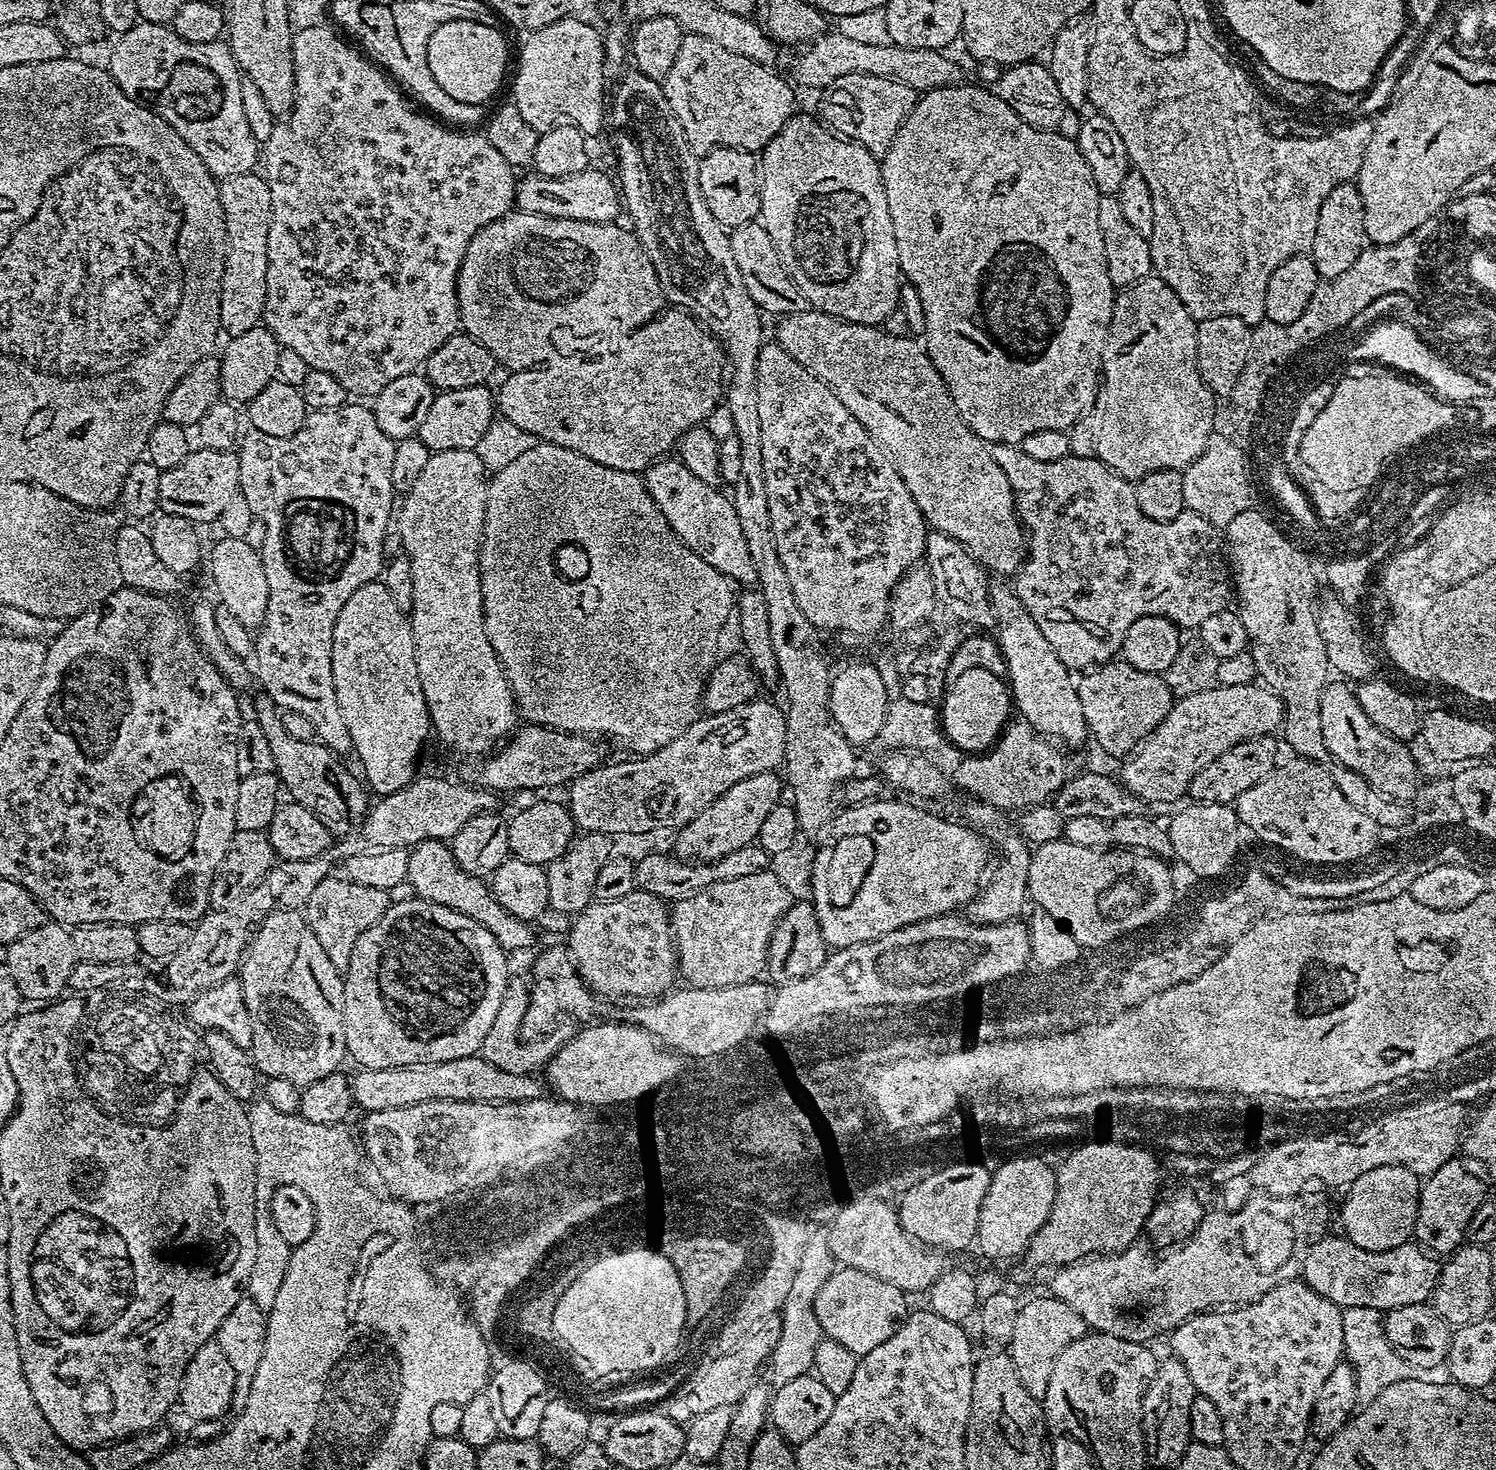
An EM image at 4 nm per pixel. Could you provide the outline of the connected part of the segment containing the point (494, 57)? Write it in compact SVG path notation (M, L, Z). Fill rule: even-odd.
M451 20L440 24L426 49L426 67L444 95L459 104L484 104L500 87L505 87L504 71L509 71L508 44L499 27L491 28L469 20Z

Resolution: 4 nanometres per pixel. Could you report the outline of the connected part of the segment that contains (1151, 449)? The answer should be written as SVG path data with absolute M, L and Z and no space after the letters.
M1159 278L1142 279L1137 284L1132 284L1129 288L1123 289L1112 301L1112 321L1108 327L1102 358L1100 359L1102 379L1098 384L1100 424L1098 420L1098 427L1096 428L1096 433L1098 434L1096 456L1099 463L1103 464L1105 468L1109 468L1110 471L1115 472L1118 476L1123 476L1129 482L1135 482L1141 476L1151 472L1183 469L1192 463L1193 457L1202 454L1204 448L1207 448L1210 443L1208 435L1212 432L1212 399L1214 399L1214 396L1198 371L1198 361L1196 359L1197 327L1197 321L1192 319L1191 314L1186 310L1186 306L1182 306L1182 302L1176 297L1174 290L1170 290L1170 286L1166 286L1166 282Z

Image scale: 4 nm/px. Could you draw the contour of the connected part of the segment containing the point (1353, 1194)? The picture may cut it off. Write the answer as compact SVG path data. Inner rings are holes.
M1390 1165L1371 1168L1355 1181L1340 1186L1333 1196L1331 1235L1346 1250L1362 1258L1382 1260L1397 1255L1407 1245L1418 1197L1417 1181L1407 1171Z

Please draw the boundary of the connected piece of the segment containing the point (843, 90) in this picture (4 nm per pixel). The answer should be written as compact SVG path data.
M846 74L842 79L834 81L823 96L830 115L848 120L847 135L877 158L886 154L890 142L894 142L894 134L898 134L902 122L918 99L917 93L907 88L901 80L870 74Z

